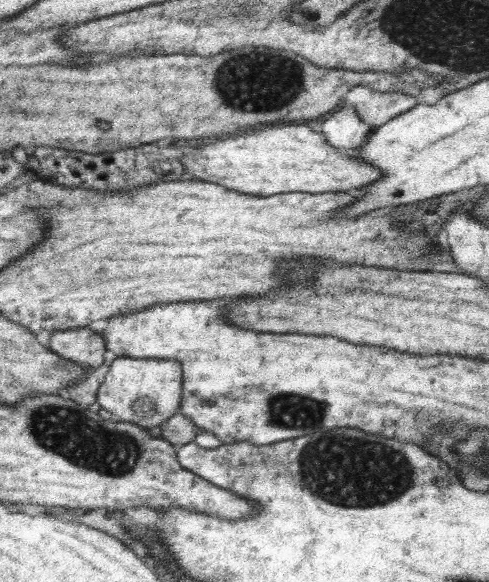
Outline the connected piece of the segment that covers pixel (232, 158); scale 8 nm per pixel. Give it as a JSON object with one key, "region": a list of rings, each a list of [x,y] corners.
{"region":[[[314,124],[310,130],[308,126],[264,126],[264,128],[250,128],[246,132],[238,132],[232,136],[222,136],[216,142],[202,144],[196,152],[185,154],[182,164],[189,178],[204,182],[219,184],[224,188],[254,196],[272,196],[287,192],[305,192],[320,194],[323,192],[342,192],[350,188],[360,188],[374,183],[381,176],[381,170],[364,162],[361,158],[350,156],[345,150],[336,150],[335,146],[326,142],[325,136],[318,132]]]}

